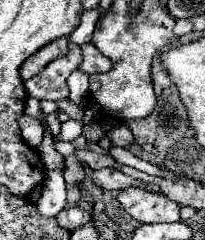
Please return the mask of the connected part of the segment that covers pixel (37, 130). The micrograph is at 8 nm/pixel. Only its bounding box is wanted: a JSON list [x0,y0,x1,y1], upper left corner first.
[20,125,44,147]

